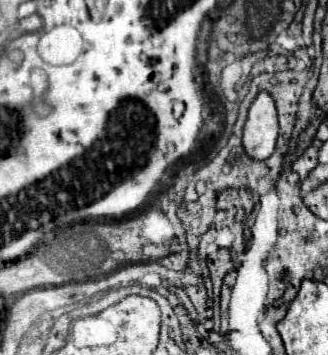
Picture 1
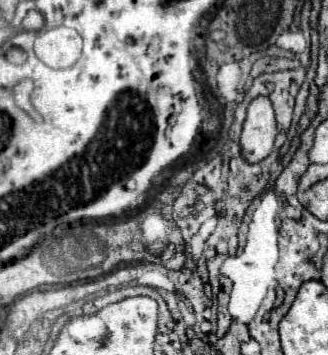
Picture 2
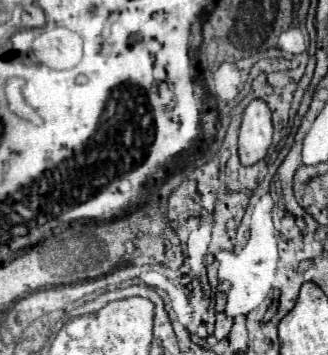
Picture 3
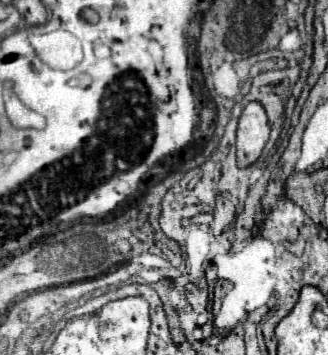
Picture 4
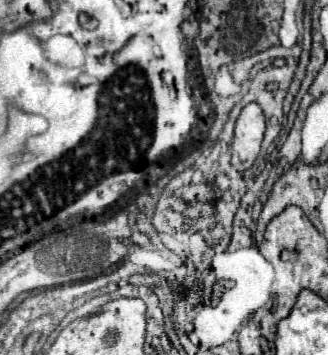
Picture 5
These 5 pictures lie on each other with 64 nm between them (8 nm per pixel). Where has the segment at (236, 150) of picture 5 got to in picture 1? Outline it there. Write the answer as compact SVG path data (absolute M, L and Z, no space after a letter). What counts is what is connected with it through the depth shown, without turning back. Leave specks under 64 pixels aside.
M260 92L248 110L242 144L252 160L266 160L276 146L278 118L276 106L270 94Z

